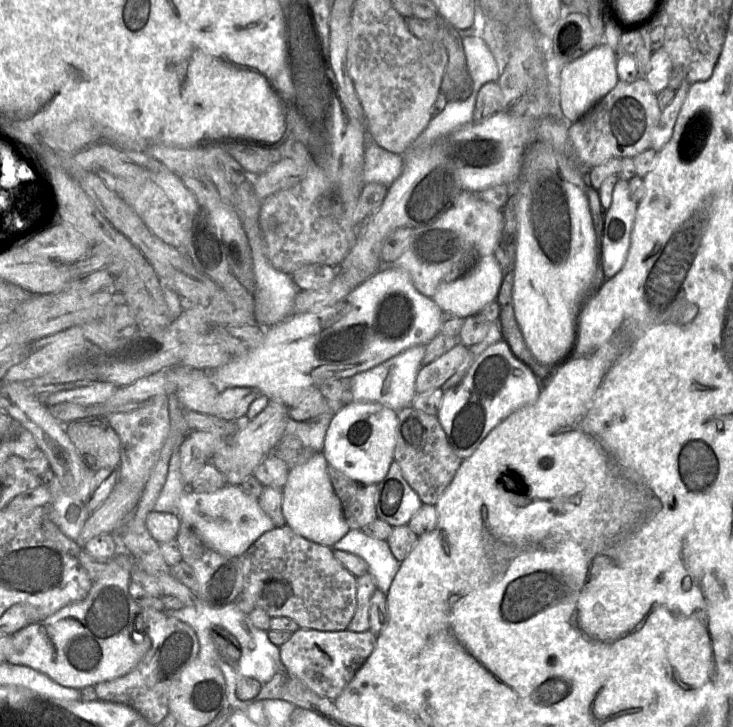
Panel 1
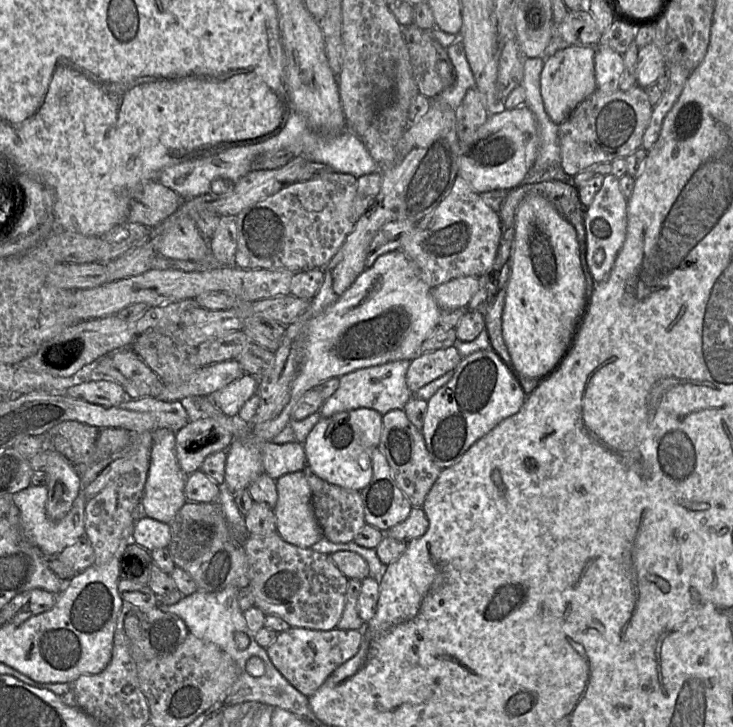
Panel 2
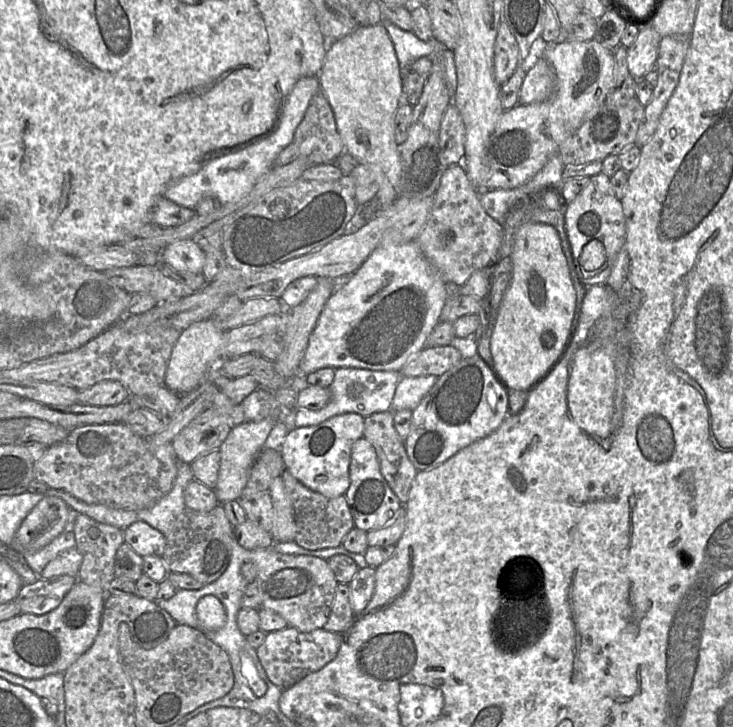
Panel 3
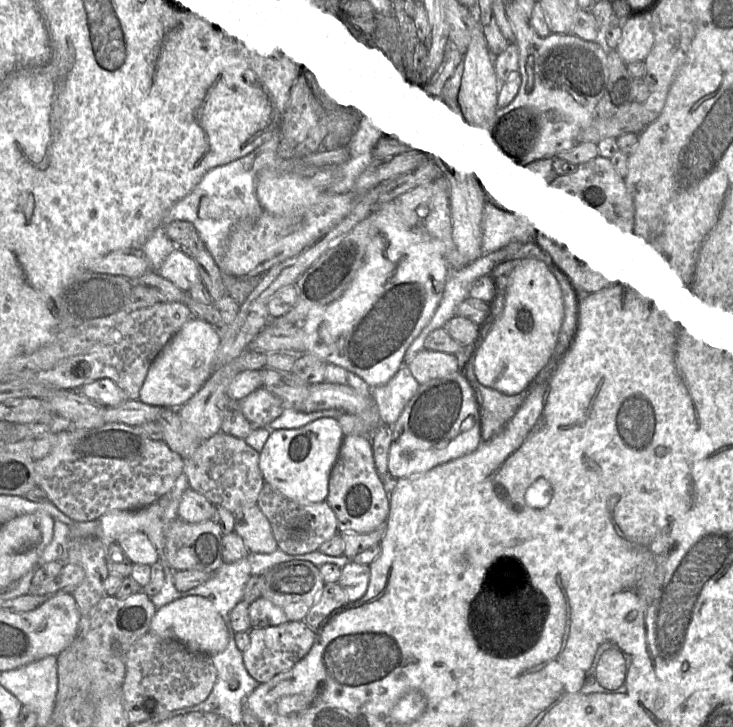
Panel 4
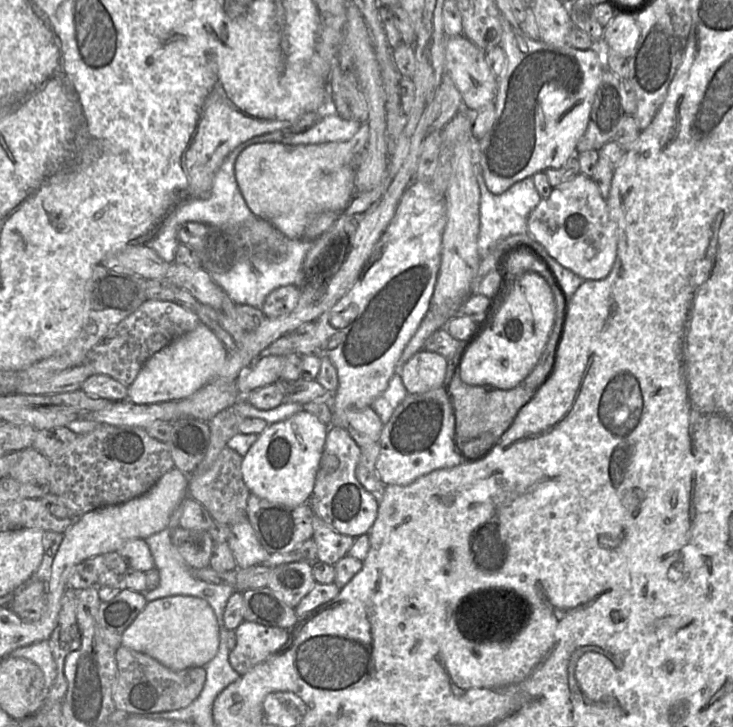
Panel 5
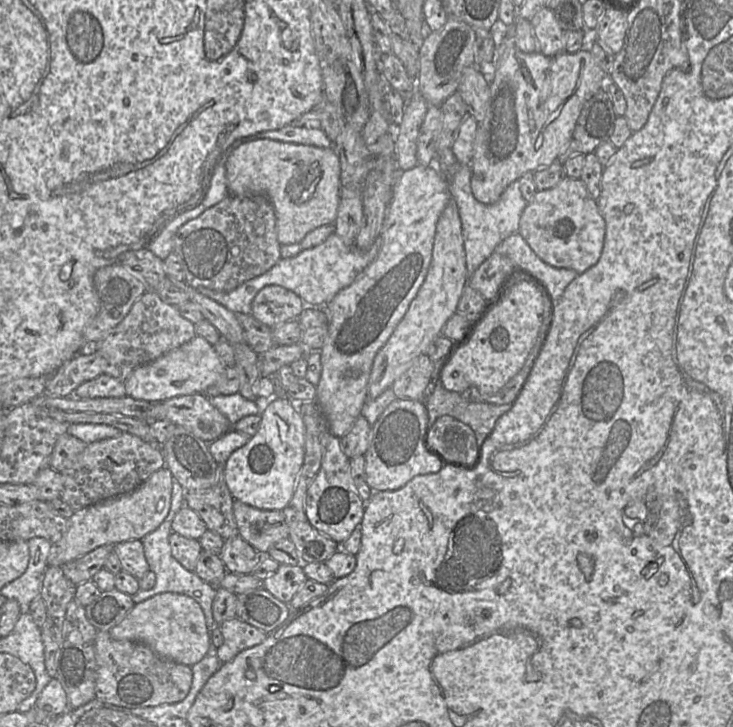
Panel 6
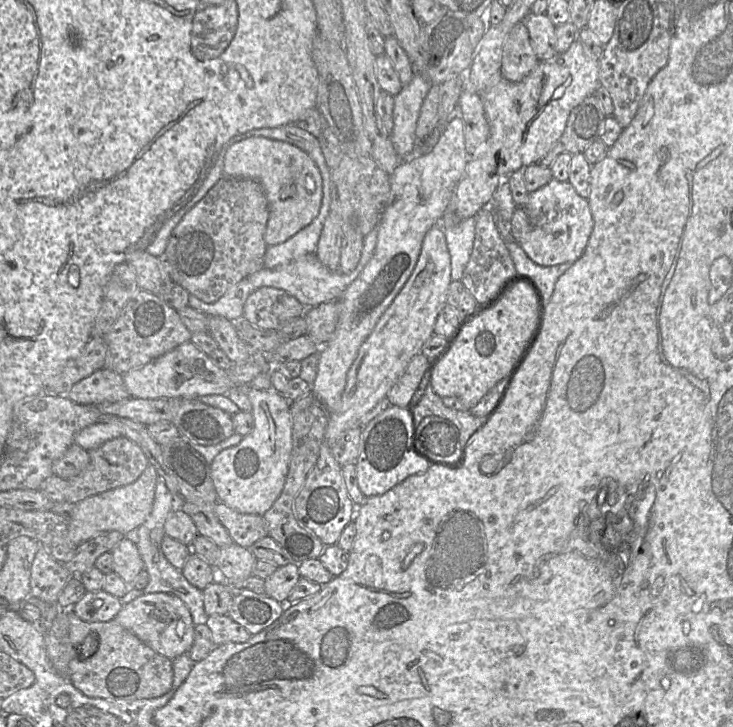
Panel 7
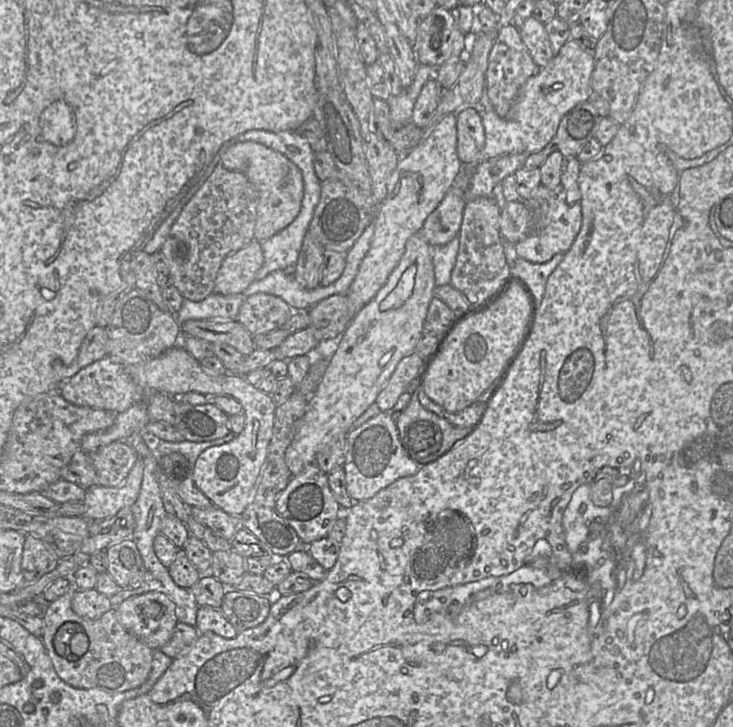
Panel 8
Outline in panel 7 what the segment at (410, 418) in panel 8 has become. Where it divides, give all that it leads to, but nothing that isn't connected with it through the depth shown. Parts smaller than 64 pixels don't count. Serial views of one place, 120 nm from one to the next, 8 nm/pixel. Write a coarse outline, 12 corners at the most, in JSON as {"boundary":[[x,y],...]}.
{"boundary":[[430,384],[411,408],[414,448],[462,460],[487,417],[446,407]]}

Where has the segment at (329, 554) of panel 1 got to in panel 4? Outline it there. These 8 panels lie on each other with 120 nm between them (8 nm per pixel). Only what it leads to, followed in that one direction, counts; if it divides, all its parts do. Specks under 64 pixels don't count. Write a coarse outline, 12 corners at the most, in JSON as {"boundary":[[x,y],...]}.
{"boundary":[[308,561],[276,564],[262,595],[304,621],[326,584]]}

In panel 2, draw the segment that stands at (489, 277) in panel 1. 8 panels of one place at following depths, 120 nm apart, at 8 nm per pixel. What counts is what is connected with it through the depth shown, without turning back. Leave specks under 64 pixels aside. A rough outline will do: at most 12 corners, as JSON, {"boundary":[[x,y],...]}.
{"boundary":[[474,276],[433,289],[440,309],[467,308],[481,286]]}

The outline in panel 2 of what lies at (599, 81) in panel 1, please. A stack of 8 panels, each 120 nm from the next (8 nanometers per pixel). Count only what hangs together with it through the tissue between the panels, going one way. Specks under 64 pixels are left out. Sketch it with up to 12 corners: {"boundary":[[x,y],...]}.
{"boundary":[[594,47],[544,59],[545,110],[556,124],[596,90]]}

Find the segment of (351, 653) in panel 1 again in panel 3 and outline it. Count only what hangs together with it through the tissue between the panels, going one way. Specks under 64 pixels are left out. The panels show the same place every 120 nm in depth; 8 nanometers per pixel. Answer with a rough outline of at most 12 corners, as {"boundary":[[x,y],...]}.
{"boundary":[[287,626],[256,652],[284,690],[331,662],[344,634]]}

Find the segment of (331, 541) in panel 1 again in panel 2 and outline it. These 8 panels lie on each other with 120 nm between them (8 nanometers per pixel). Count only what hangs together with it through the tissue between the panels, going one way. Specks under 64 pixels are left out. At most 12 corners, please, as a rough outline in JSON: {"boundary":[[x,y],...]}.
{"boundary":[[305,470],[276,479],[277,533],[309,548],[324,538]]}

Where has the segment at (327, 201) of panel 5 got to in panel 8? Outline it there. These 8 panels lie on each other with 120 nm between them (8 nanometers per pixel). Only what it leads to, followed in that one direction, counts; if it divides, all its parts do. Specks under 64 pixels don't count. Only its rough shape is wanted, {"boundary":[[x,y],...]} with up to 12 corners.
{"boundary":[[256,142],[220,149],[219,164],[256,191],[259,243],[299,214],[302,174]]}

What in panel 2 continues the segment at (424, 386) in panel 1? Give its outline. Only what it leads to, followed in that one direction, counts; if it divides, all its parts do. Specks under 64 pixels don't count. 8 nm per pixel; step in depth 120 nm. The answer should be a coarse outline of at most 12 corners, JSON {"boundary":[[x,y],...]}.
{"boundary":[[455,347],[410,361],[406,383],[413,394],[453,371],[462,356]]}

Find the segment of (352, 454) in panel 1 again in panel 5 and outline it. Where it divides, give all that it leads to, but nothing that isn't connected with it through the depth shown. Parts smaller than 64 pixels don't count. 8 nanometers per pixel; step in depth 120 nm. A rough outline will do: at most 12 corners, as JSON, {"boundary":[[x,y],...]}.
{"boundary":[[305,410],[243,456],[250,493],[308,503],[328,425]]}

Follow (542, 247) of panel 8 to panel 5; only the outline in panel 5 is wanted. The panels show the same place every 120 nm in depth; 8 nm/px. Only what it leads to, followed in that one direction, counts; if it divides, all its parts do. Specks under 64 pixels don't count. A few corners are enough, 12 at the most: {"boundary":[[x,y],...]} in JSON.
{"boundary":[[579,173],[529,214],[527,233],[584,280],[617,254],[617,225]]}

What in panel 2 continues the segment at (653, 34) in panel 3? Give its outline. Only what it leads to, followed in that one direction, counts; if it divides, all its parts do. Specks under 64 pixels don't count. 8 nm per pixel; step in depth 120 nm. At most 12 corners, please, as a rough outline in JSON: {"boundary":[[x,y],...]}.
{"boundary":[[657,45],[639,49],[638,86],[653,85],[667,64]]}

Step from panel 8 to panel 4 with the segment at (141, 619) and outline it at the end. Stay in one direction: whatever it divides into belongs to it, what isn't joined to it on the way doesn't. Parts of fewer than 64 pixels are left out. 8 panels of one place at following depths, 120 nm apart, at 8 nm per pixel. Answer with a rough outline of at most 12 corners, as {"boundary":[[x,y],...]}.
{"boundary":[[202,596],[157,609],[150,632],[214,656],[228,644],[223,618]]}

